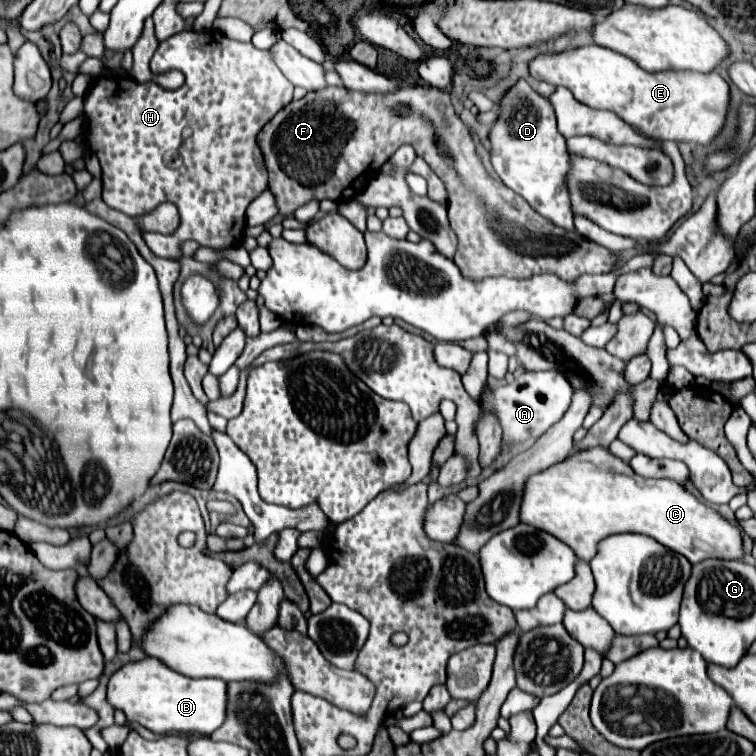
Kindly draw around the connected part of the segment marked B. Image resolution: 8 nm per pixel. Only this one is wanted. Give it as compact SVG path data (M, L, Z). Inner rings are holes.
M144 658L140 662L132 662L122 666L118 672L112 674L108 682L108 702L114 708L124 710L128 722L138 722L144 728L152 730L154 734L166 732L198 732L210 736L226 722L226 692L228 684L218 678L188 678L172 668L168 668L162 660Z

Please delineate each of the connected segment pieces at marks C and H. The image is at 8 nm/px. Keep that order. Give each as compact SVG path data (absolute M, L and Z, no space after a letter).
M590 448L586 452L578 452L572 458L550 466L546 472L530 476L524 490L520 518L524 524L534 524L534 528L546 530L558 540L566 542L584 562L590 562L596 556L598 544L604 538L622 532L646 534L662 546L686 556L690 564L698 564L708 558L744 560L742 530L736 524L728 522L716 508L696 500L696 496L690 494L682 484L674 480L642 478L628 464L624 464L620 458L612 456L604 448Z
M210 30L210 32L204 32L204 34L198 34L198 32L180 32L180 34L174 34L170 38L166 38L152 62L150 62L150 68L152 72L166 72L170 68L178 68L184 72L186 76L186 82L178 88L178 90L164 90L160 88L158 84L154 82L136 82L134 78L130 76L114 76L114 74L102 74L96 78L94 86L90 88L90 92L84 96L84 118L86 118L86 128L84 128L84 144L86 148L98 158L100 166L102 166L102 178L104 178L104 186L102 186L102 198L104 202L114 208L114 210L120 210L128 216L142 216L150 210L154 210L158 204L162 202L174 202L182 214L182 224L178 226L178 230L170 236L164 236L164 234L144 234L144 240L148 244L148 248L160 256L160 258L180 258L182 256L182 250L180 246L186 242L186 240L196 240L200 246L210 246L210 248L228 248L228 246L234 246L236 244L236 236L242 236L244 234L244 228L246 228L246 208L248 204L258 196L262 194L266 188L268 188L268 172L266 172L266 166L264 166L264 158L262 158L262 152L256 144L256 136L258 132L264 128L266 122L270 122L270 118L274 118L286 104L292 102L292 90L294 86L290 84L290 80L286 80L286 76L282 76L282 70L278 70L278 66L274 64L274 58L270 56L270 50L258 50L252 42L238 42L238 40L230 40L226 38L222 32L216 32L216 30Z

